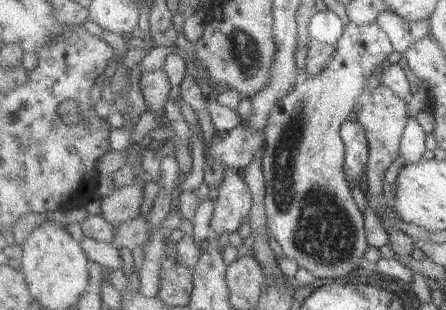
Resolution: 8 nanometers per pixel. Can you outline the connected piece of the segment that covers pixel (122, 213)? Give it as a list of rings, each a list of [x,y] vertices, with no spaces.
[[[132,179],[119,190],[113,189],[109,197],[101,199],[101,215],[116,229],[125,222],[139,217],[141,203],[143,203],[144,183],[141,185],[135,182],[136,180]]]

